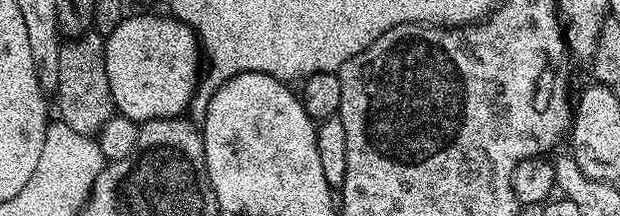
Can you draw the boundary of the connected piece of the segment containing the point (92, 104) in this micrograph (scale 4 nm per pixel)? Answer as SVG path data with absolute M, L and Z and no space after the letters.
M83 32L67 39L60 50L58 63L58 113L57 115L76 134L94 136L115 115L112 90L108 90L108 70L104 66L106 41L99 32Z

